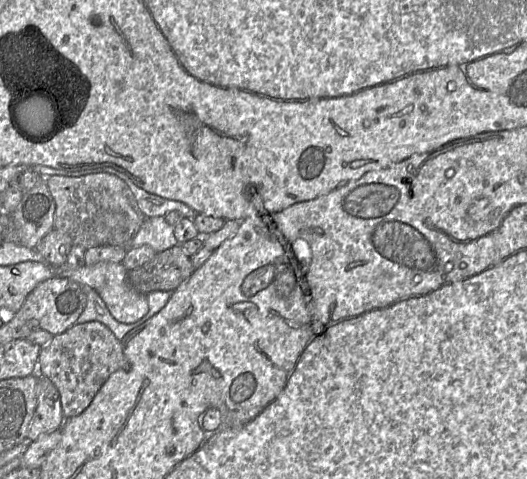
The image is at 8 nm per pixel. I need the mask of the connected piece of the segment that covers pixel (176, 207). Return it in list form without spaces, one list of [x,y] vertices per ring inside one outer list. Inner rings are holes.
[[[104,169],[101,172],[96,173],[108,173],[121,179],[130,188],[135,196],[139,209],[147,218],[155,216],[165,216],[165,214],[171,211],[178,211],[183,217],[193,219],[197,214],[191,207],[185,203],[177,200],[170,200],[162,198],[155,194],[149,193],[142,188],[135,185],[131,179],[125,175],[121,175],[111,169]]]

